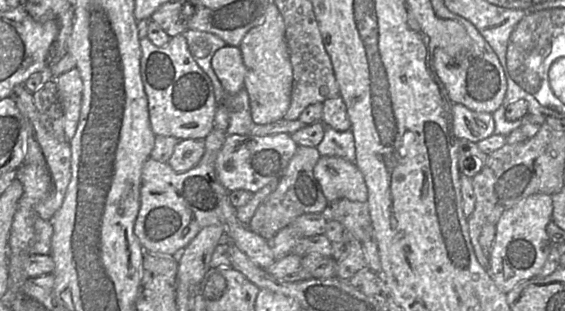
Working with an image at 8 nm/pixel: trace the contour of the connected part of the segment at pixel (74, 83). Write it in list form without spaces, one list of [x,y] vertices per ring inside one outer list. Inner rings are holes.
[[[75,67],[55,79],[64,111],[64,135],[70,141],[75,135],[80,118],[83,80]]]

